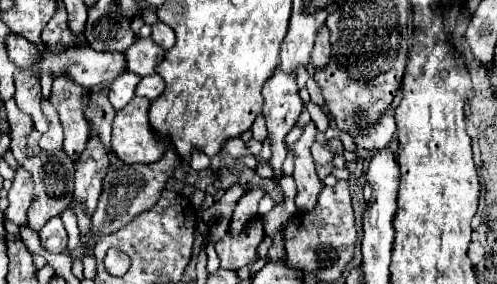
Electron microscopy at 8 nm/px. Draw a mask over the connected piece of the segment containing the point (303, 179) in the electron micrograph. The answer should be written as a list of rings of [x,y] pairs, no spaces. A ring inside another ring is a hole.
[[[298,140],[292,144],[296,152],[296,168],[294,168],[294,180],[298,186],[298,194],[294,198],[296,208],[302,212],[314,210],[318,202],[318,194],[324,188],[322,180],[316,174],[314,160],[310,156],[310,146],[314,140]]]

